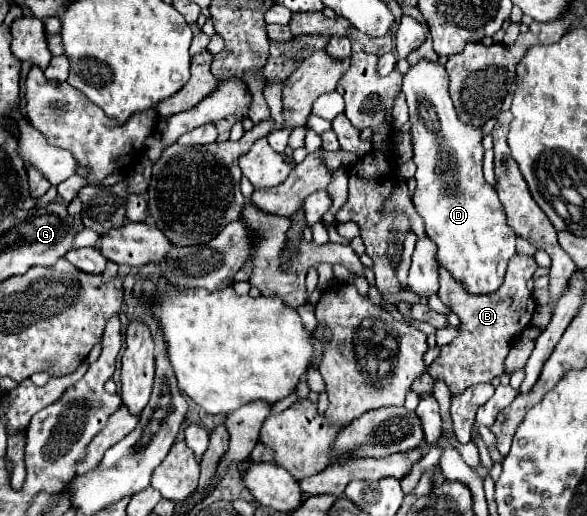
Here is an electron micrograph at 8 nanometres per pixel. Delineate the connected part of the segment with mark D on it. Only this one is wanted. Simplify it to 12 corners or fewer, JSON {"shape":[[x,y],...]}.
{"shape":[[447,71],[403,77],[417,187],[437,261],[495,293],[515,233],[483,177],[483,129]]}

